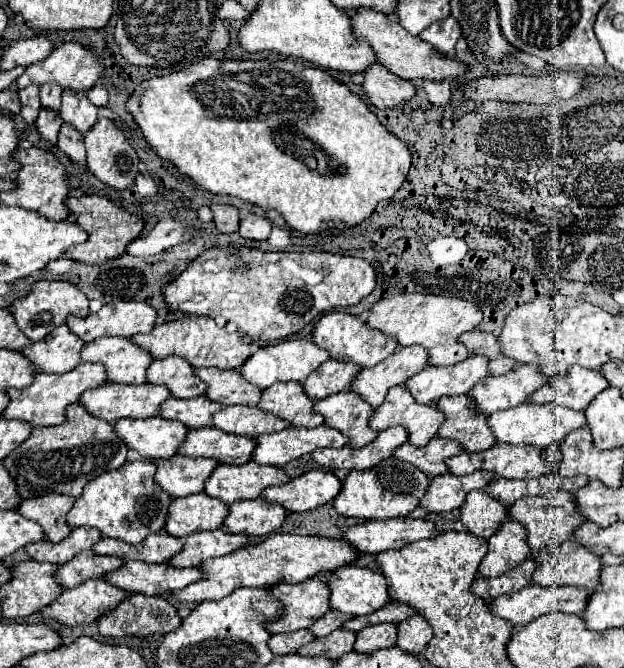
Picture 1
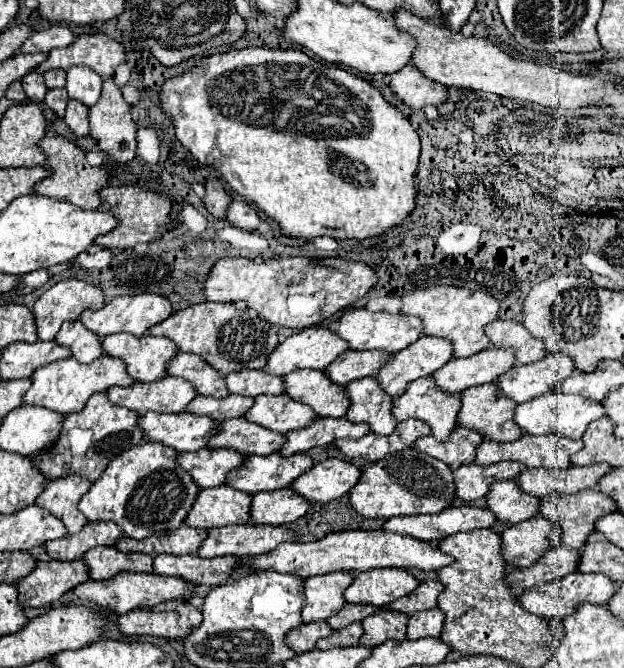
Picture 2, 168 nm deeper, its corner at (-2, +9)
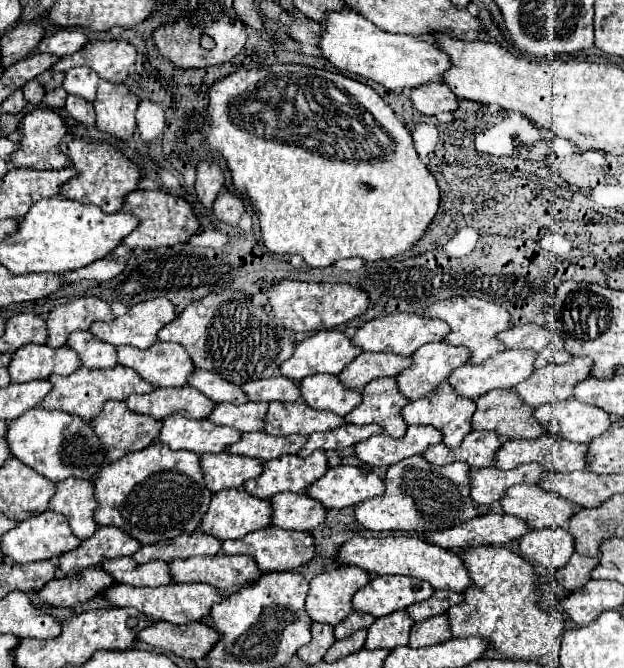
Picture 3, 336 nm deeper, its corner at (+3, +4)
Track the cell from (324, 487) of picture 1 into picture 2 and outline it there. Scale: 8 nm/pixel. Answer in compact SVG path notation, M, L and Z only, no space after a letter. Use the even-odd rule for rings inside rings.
M330 457L322 463L316 463L308 473L300 475L292 483L292 489L308 501L326 503L350 493L360 477L362 469L358 469L350 461Z

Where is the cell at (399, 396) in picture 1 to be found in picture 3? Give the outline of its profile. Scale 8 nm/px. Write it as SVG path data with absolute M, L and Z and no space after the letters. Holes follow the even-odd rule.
M441 382L435 390L431 390L423 398L409 402L401 410L401 416L403 416L403 420L407 424L429 424L429 426L435 426L443 434L443 444L447 448L457 448L461 444L463 436L471 432L471 416L473 416L473 410L475 410L473 400L459 396L455 390L451 390L449 382Z

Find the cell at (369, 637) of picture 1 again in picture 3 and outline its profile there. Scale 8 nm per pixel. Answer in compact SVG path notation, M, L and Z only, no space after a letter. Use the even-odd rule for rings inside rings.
M397 610L393 614L377 618L367 628L367 640L365 648L387 648L393 650L397 646L405 646L409 642L409 630L413 626L413 620L405 610Z

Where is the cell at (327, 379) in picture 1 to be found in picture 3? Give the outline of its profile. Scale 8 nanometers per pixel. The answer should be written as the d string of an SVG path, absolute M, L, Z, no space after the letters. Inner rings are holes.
M361 352L353 362L349 362L337 376L339 382L349 390L361 390L375 378L397 376L411 364L411 358L389 354L389 352Z

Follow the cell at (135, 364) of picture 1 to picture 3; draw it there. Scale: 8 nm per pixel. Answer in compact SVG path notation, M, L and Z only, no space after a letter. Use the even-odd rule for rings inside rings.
M155 342L149 350L133 346L117 346L115 350L121 366L133 368L155 388L181 388L195 368L189 354L175 342Z

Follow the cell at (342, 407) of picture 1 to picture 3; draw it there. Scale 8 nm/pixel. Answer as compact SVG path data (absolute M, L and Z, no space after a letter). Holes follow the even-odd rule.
M379 378L371 380L363 392L363 402L357 406L349 416L345 416L345 422L351 424L379 424L383 428L383 434L397 438L405 434L407 424L401 418L401 408L409 402L405 396L399 394L395 378Z

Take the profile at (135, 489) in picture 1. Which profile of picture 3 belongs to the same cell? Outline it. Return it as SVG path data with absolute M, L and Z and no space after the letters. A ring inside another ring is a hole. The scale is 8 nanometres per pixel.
M161 442L141 452L129 452L121 460L103 466L93 484L97 500L97 510L93 512L95 524L115 526L141 544L157 544L197 530L213 496L201 478L199 456L185 450L173 452Z

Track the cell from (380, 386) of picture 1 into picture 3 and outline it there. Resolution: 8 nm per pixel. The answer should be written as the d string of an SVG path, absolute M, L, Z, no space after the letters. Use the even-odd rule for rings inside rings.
M447 342L421 346L413 354L411 366L397 374L399 392L409 400L417 400L433 390L439 382L447 380L451 370L463 366L467 360L469 350L461 346L451 346Z

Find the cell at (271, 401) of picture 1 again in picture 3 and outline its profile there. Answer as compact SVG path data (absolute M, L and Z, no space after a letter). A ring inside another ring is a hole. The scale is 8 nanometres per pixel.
M307 376L297 382L301 398L315 410L329 410L337 416L349 414L361 404L361 392L345 390L337 376Z

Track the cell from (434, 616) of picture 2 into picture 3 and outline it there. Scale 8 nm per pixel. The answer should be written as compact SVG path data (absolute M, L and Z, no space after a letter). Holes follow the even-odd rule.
M443 614L443 616L433 616L429 620L423 620L423 622L415 622L411 628L409 646L411 648L433 646L433 644L441 644L449 638L451 638L449 622L447 622L447 616Z

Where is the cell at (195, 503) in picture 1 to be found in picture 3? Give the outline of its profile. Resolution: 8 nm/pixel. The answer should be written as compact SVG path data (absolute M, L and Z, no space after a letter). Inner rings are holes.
M239 488L221 490L221 492L215 492L213 494L211 504L209 504L209 510L203 516L199 530L205 532L205 534L215 536L219 540L225 540L225 538L241 538L241 536L245 536L249 532L267 528L269 526L269 518L271 518L269 500L255 498L255 496L251 496L251 494L247 494L245 490L239 490Z

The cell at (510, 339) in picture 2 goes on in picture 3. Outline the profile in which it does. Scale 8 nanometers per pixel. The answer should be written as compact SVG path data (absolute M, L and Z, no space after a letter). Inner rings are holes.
M537 324L511 326L497 334L497 340L507 348L527 348L537 354L537 366L565 364L571 354L563 348L563 340L555 330L541 328Z

